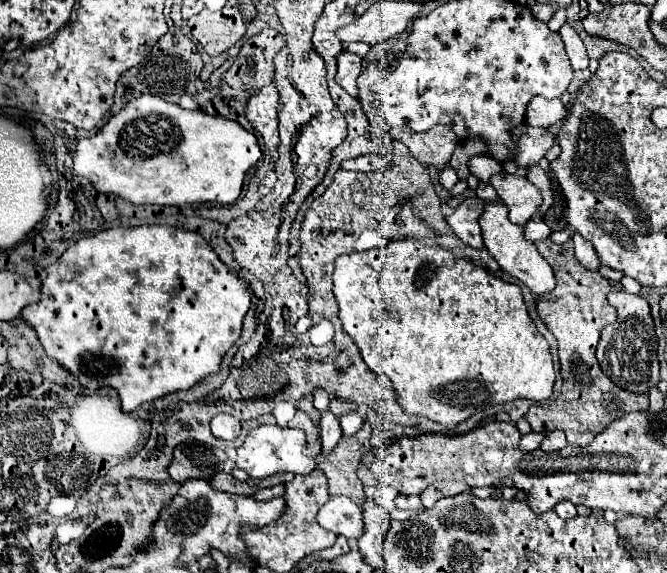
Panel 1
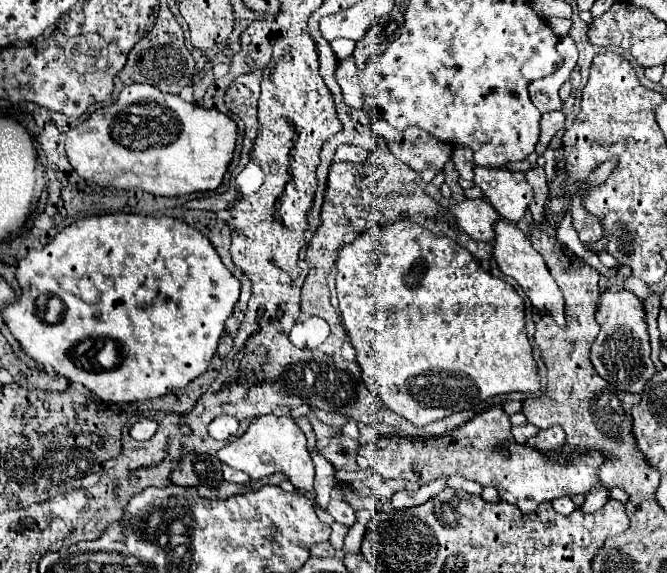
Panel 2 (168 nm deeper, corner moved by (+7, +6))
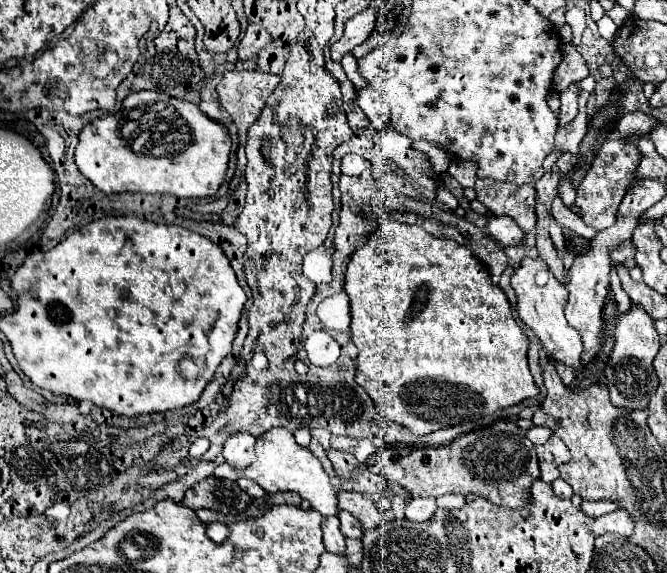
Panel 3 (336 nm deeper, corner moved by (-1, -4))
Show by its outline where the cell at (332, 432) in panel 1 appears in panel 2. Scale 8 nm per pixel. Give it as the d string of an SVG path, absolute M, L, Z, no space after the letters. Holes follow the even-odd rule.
M316 446L312 452L312 460L316 466L316 478L314 478L314 492L316 492L316 504L324 510L330 502L332 490L334 490L334 466L322 456L322 448Z

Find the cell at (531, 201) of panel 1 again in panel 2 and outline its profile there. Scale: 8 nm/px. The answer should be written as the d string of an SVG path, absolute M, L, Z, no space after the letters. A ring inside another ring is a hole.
M476 166L474 174L474 184L482 188L496 212L510 222L518 222L534 200L532 186L524 180L522 172Z

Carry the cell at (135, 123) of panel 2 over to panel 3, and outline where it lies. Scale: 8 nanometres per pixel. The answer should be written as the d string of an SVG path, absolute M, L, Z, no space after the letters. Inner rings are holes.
M142 90L124 98L120 112L108 114L80 130L76 146L78 170L102 192L144 192L144 194L174 194L178 198L208 198L214 196L224 182L230 156L228 130L208 118L196 104L170 98L162 92Z

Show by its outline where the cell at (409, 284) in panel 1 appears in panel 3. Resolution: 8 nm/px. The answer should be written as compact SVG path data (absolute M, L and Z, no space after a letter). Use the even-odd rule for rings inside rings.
M388 222L382 228L378 228L362 248L358 248L346 268L346 284L344 290L350 298L350 310L352 310L352 342L356 344L356 348L360 350L358 358L356 358L356 376L354 380L360 382L360 386L370 394L370 398L376 404L376 410L396 422L406 426L412 434L416 436L424 436L430 432L436 432L440 428L450 428L462 422L470 422L482 416L488 416L500 408L506 406L514 406L526 398L534 398L538 394L538 388L534 386L534 378L530 374L528 368L528 338L522 332L522 328L518 326L518 322L512 316L512 308L508 298L504 296L504 292L490 280L490 272L488 268L472 254L472 250L468 246L462 246L454 240L446 240L446 238L438 238L428 234L424 228L420 226L408 226L408 224L400 224L400 222Z

